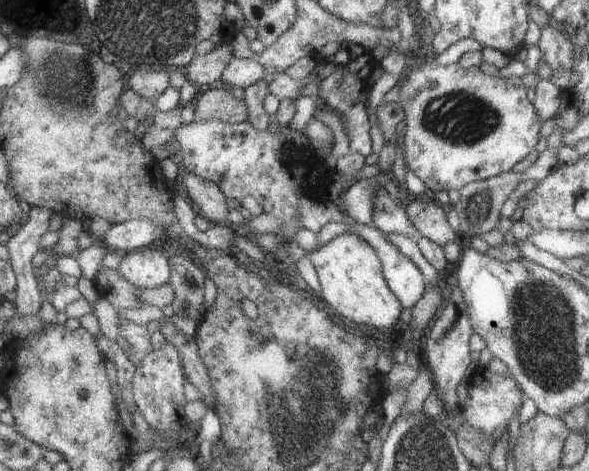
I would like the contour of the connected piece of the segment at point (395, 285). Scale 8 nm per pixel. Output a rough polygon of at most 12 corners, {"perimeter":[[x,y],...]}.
{"perimeter":[[326,222],[318,246],[342,233],[363,238],[377,254],[402,308],[422,296],[420,269],[374,226]]}

